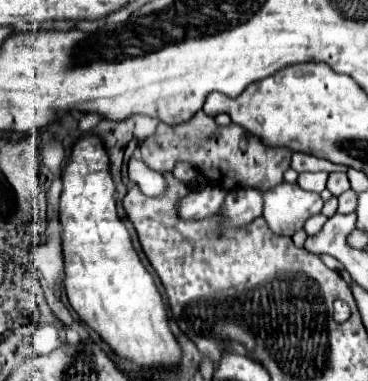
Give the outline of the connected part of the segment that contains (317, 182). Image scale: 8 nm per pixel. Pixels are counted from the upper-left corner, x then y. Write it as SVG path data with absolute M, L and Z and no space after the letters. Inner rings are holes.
M301 173L297 183L305 191L321 193L325 189L325 183L327 183L327 173Z

